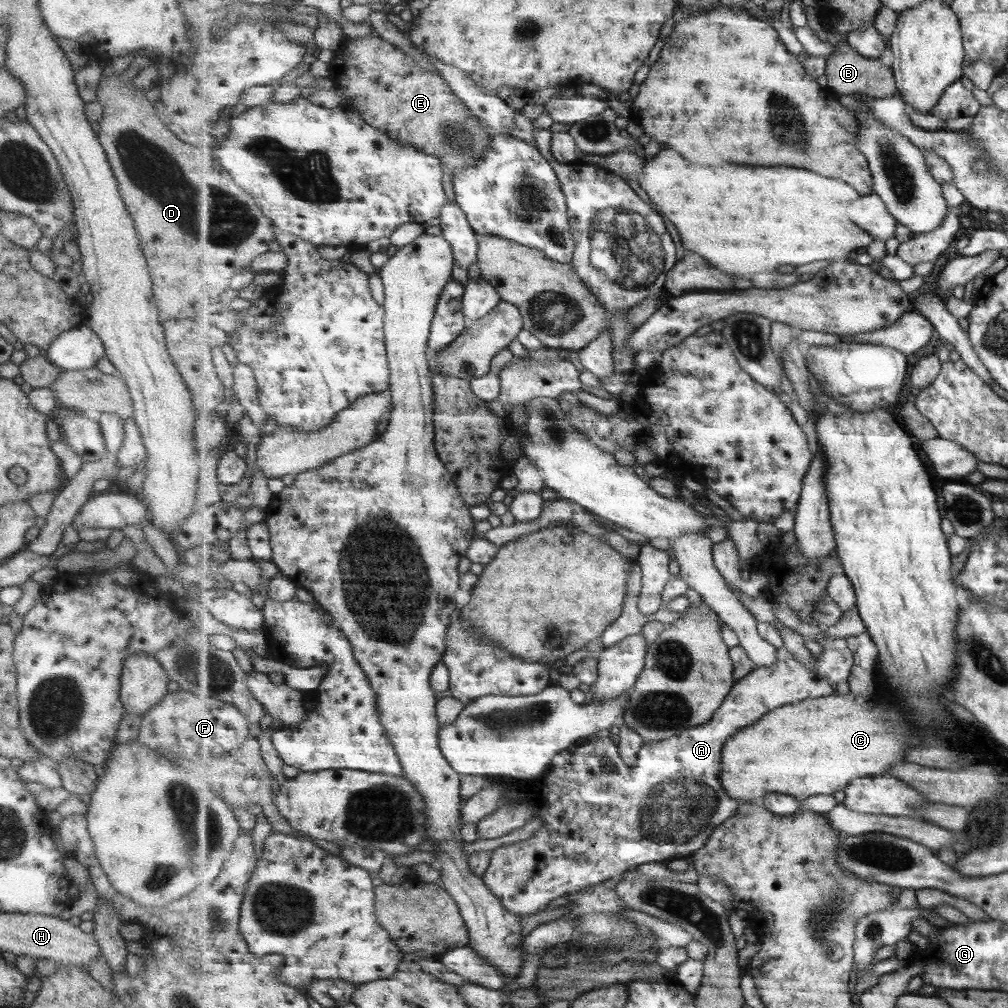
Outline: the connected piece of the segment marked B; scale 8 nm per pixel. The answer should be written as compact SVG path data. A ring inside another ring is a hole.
M840 42L828 56L826 68L827 87L835 97L860 94L873 98L887 98L898 91L891 66L885 66L880 59L865 58L848 42Z

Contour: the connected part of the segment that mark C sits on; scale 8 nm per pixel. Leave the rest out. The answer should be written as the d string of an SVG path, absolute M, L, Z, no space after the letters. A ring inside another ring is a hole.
M853 695L803 700L768 712L759 723L743 728L729 739L723 745L720 780L727 795L739 803L763 802L771 793L785 794L801 802L811 796L845 792L852 780L861 777L883 775L892 764L904 762L903 752L907 746L913 746L911 740L923 738L909 726L905 712L893 702L887 706L871 704L867 710L857 704Z

